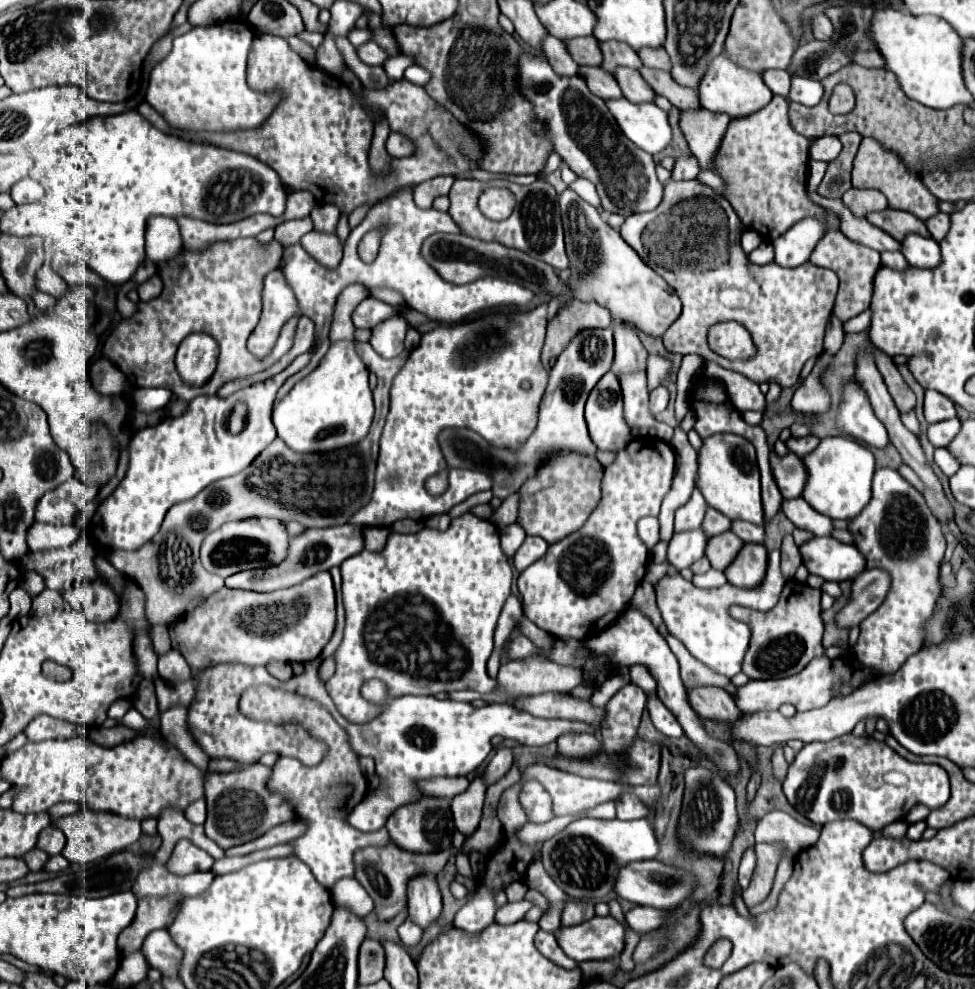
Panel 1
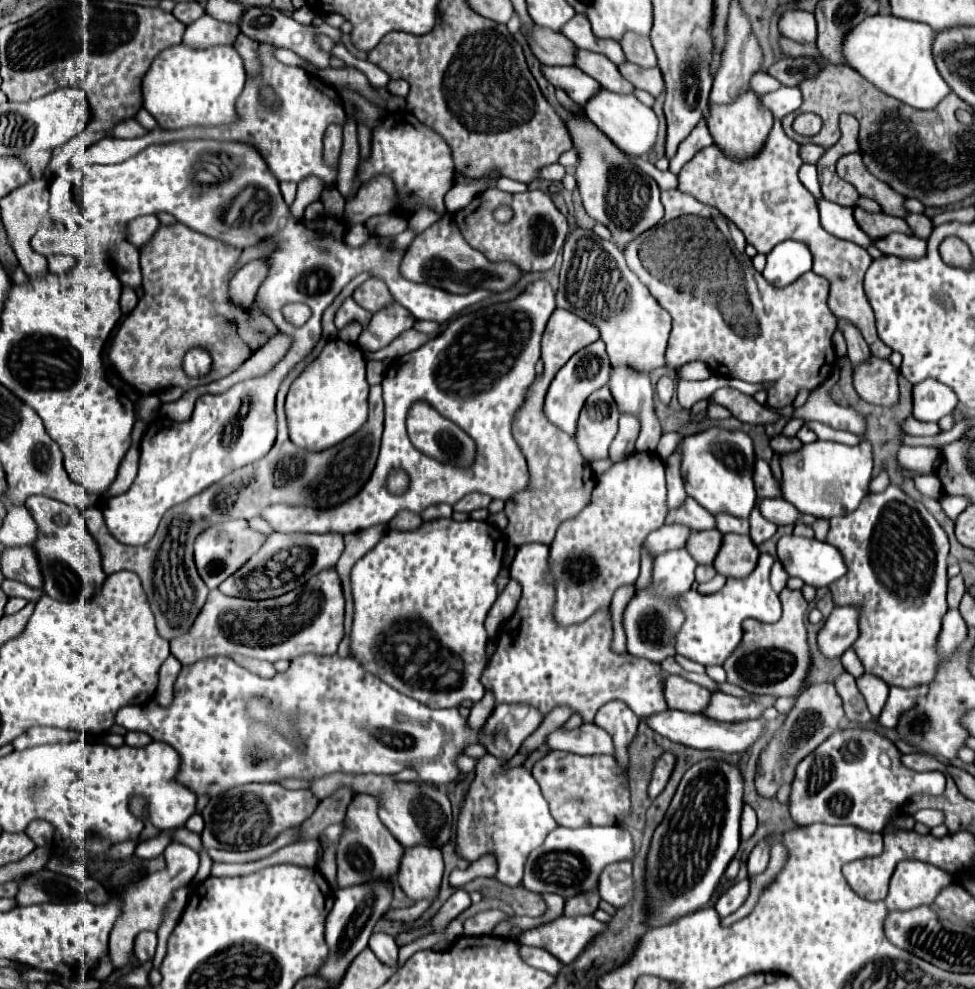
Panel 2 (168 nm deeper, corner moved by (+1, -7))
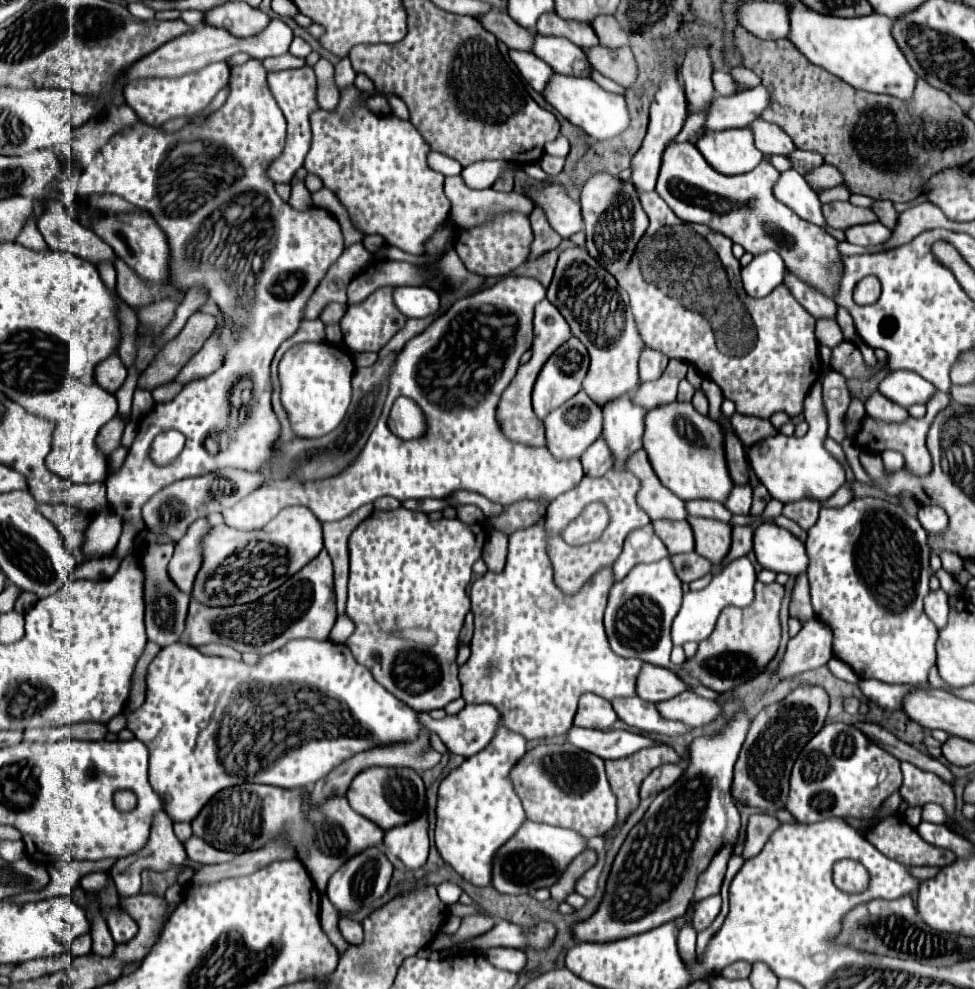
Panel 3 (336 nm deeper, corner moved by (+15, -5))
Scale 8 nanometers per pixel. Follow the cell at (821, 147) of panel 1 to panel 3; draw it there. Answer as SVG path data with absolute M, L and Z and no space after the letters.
M755 120L753 124L749 124L755 136L755 144L763 154L781 154L787 156L795 150L793 140L775 124L769 124L765 120Z

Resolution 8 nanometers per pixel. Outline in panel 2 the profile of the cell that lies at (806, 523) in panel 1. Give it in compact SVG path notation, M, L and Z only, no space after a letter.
M763 498L757 502L757 508L763 518L771 520L777 526L799 522L799 510L795 510L793 504L783 498Z

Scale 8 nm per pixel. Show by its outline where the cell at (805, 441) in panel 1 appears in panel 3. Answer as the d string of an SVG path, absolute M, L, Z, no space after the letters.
M733 414L731 424L735 428L735 434L739 434L739 440L745 446L753 446L753 444L777 434L777 428L769 420L763 420L763 418Z

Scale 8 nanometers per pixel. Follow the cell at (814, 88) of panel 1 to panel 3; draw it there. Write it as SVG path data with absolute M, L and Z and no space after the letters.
M763 84L751 90L737 92L733 96L717 96L709 110L705 128L699 134L695 134L691 142L695 142L707 130L727 130L727 128L749 126L749 122L755 122L757 118L761 118L761 112L767 106L771 106L771 102L773 98Z

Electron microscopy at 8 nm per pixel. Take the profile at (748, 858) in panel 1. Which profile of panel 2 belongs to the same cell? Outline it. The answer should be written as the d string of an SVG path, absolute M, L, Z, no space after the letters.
M741 880L741 882L733 884L733 886L717 900L717 904L715 904L715 910L717 910L719 918L725 918L725 916L733 914L733 912L745 902L747 894L749 894L747 880Z

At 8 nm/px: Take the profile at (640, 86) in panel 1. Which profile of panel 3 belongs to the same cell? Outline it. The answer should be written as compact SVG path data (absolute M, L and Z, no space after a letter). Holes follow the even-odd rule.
M535 36L533 44L533 54L537 58L543 58L557 74L577 74L577 76L589 76L591 78L591 66L589 60L585 58L585 52L579 46L573 46L565 38L555 38L555 36ZM575 64L581 68L575 70Z

